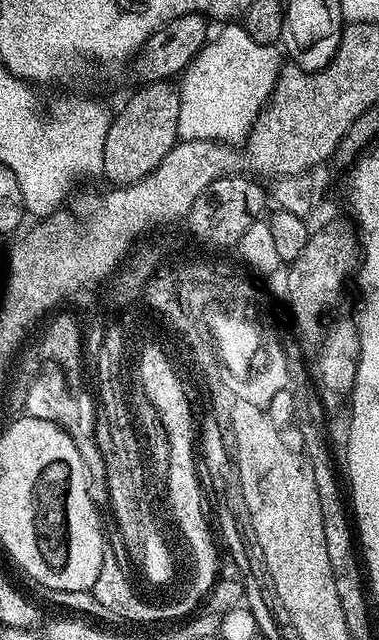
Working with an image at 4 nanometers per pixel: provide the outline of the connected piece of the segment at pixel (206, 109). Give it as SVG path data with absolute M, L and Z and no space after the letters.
M242 23L224 24L227 25L216 36L214 33L192 58L178 81L179 134L182 139L242 141L270 98L279 77L281 52L276 45L253 42Z

